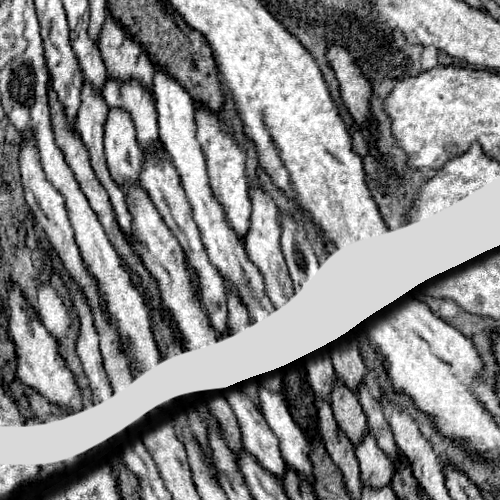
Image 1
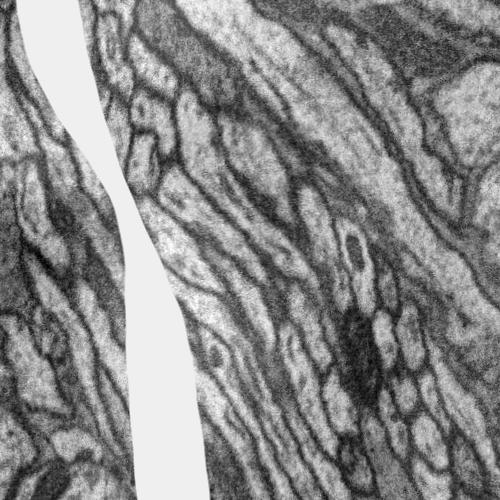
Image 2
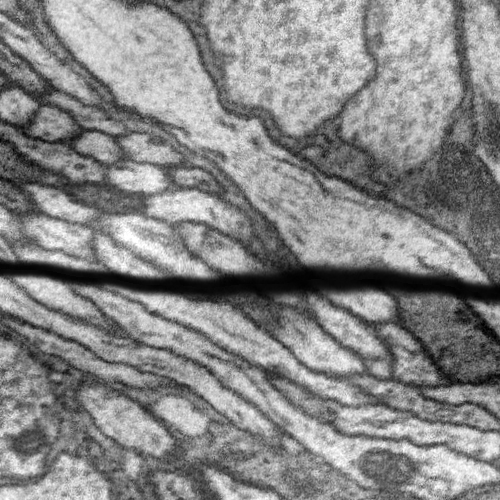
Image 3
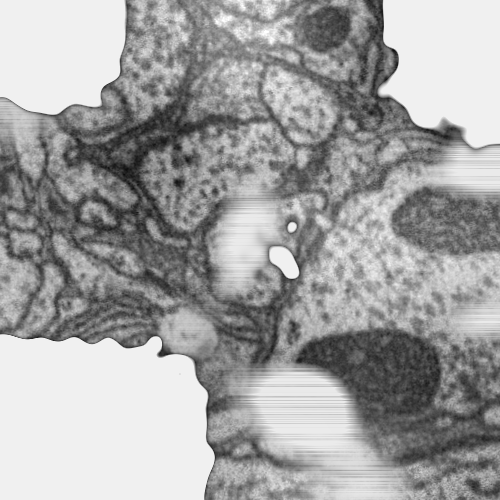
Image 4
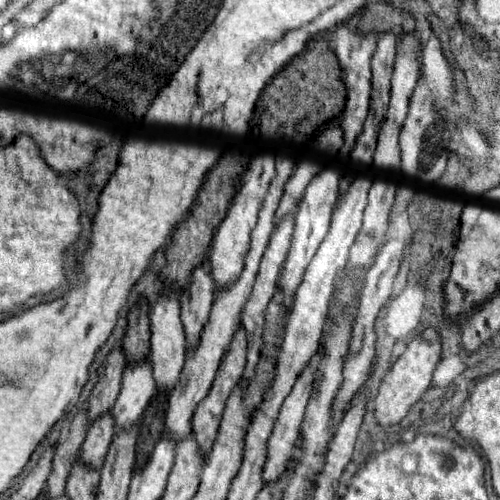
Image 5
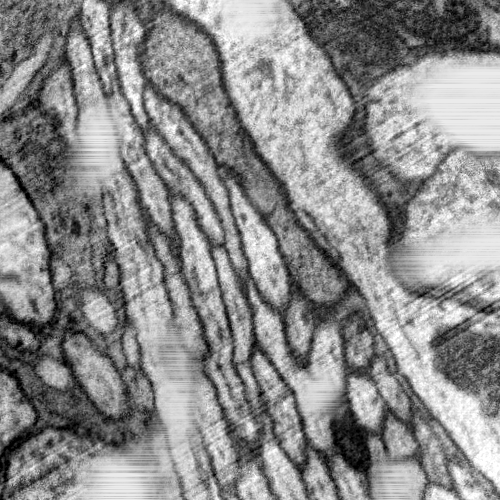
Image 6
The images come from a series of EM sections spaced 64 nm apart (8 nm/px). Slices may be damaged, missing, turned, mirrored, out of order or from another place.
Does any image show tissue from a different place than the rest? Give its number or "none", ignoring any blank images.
4

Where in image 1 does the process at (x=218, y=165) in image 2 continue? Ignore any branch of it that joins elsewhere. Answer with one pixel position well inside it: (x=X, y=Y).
(x=175, y=108)

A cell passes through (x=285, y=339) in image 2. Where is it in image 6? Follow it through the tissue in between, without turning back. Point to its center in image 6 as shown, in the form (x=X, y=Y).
(x=322, y=492)

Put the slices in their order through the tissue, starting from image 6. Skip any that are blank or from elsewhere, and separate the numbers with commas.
6, 5, 3, 1, 2

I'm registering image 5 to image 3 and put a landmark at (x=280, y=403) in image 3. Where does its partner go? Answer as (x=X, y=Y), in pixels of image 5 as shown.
(x=392, y=206)

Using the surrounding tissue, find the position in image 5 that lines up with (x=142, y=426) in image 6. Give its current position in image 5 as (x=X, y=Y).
(x=346, y=440)

